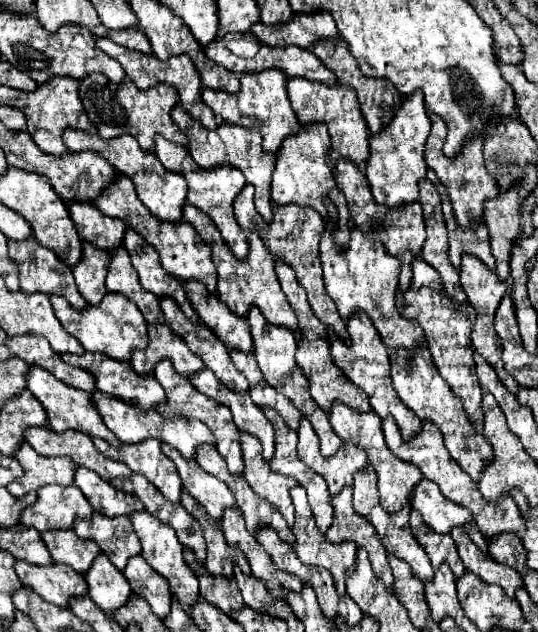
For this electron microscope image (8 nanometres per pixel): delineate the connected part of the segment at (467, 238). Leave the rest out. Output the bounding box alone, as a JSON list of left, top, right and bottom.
[427,168,495,270]

